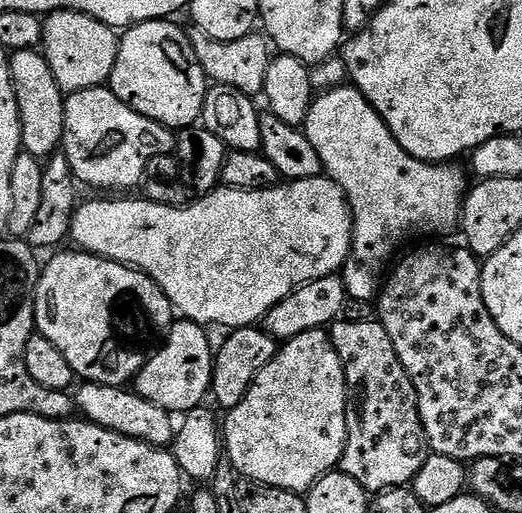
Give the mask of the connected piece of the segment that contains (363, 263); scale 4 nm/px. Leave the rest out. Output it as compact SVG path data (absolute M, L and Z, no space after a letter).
M328 87L322 94L312 99L305 131L321 158L324 173L337 182L351 210L351 254L341 269L341 279L352 301L374 301L381 291L383 260L389 259L410 236L435 236L460 227L463 202L469 191L468 173L463 173L455 162L432 162L410 156L358 88Z

